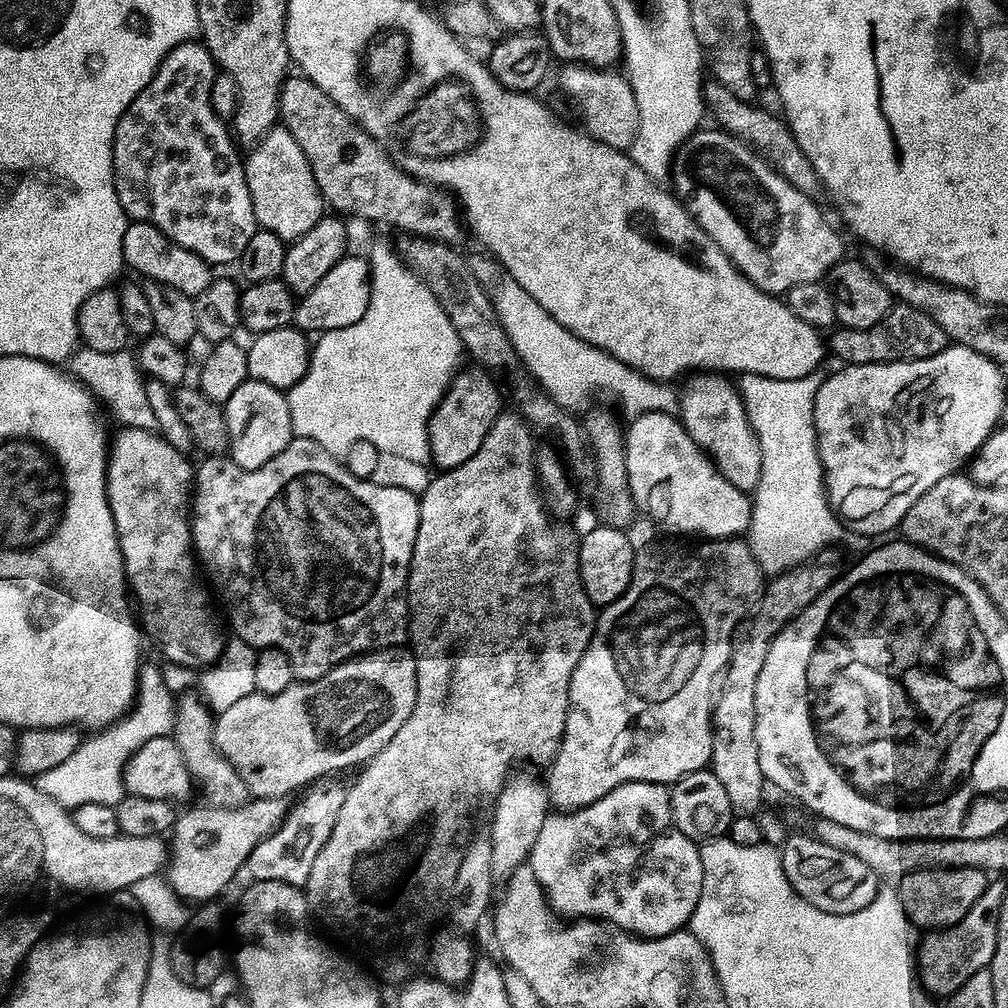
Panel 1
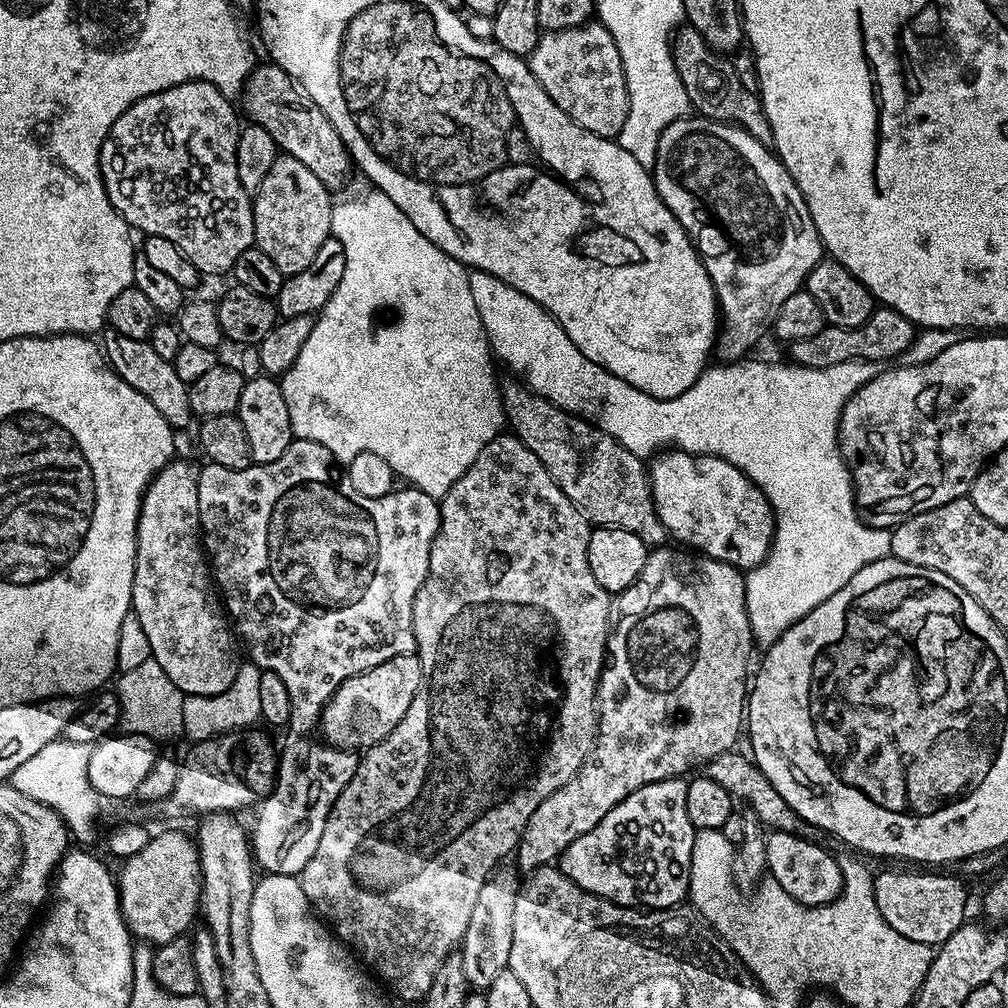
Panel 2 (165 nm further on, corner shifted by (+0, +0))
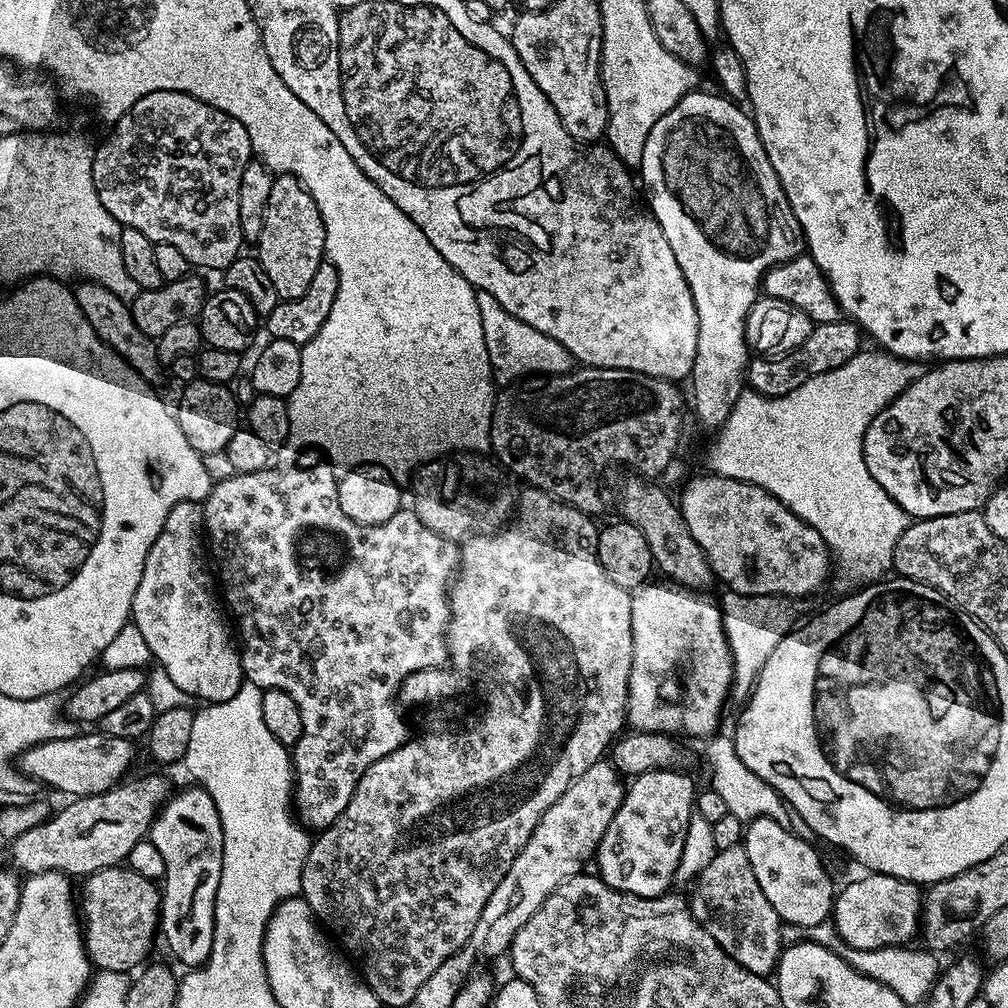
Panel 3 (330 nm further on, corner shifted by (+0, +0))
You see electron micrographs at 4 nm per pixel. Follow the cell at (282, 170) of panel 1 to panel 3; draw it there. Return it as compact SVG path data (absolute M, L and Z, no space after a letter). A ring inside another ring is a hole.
M287 174L277 175L270 186L270 202L266 202L262 234L255 241L254 252L270 282L274 282L274 290L281 300L302 298L302 294L306 294L306 286L310 286L318 266L325 263L325 238L322 214L300 179Z

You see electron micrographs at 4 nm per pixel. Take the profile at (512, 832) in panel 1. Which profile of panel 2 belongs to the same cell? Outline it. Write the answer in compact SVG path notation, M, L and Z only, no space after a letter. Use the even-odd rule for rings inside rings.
M508 867L497 868L486 882L486 886L482 886L474 911L470 914L470 923L466 926L464 942L458 949L462 958L462 971L466 974L466 982L476 990L487 990L490 982L494 982L494 978L498 978L498 974L508 971L510 946L514 946L514 902L522 887L521 877L516 877L517 869Z

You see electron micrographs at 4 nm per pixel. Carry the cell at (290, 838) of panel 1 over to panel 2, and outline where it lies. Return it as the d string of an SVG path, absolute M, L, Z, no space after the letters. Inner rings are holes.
M293 439L290 446L286 446L286 454L282 458L274 458L274 462L265 464L251 464L246 470L226 470L226 466L218 466L211 462L205 463L200 468L198 478L198 514L200 515L200 530L202 543L210 561L210 571L214 577L214 583L222 597L223 607L238 633L239 639L248 647L251 663L256 664L265 672L278 674L282 683L286 685L286 691L290 694L290 718L286 725L296 736L288 736L284 740L284 749L278 752L278 763L276 765L276 784L272 787L272 793L260 801L256 812L256 825L251 825L250 839L252 842L252 855L255 863L267 875L286 874L287 876L299 877L300 871L314 858L314 850L318 850L318 842L322 838L322 830L326 827L326 818L346 782L354 778L356 767L360 764L360 756L355 751L347 748L334 748L319 739L311 740L308 735L317 731L320 716L328 699L346 682L346 678L354 678L374 666L382 666L395 656L410 656L416 651L416 639L412 629L412 607L414 598L426 582L426 574L430 570L430 546L438 534L440 525L440 505L437 497L426 494L422 490L411 486L400 486L397 490L390 490L382 498L365 498L358 494L354 486L350 486L350 478L345 469L318 442L309 440Z

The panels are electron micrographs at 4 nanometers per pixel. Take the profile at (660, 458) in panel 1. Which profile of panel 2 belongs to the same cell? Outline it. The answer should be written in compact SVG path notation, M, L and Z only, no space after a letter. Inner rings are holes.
M664 450L651 461L650 479L656 513L673 541L741 570L756 568L768 557L776 516L766 494L728 460Z

